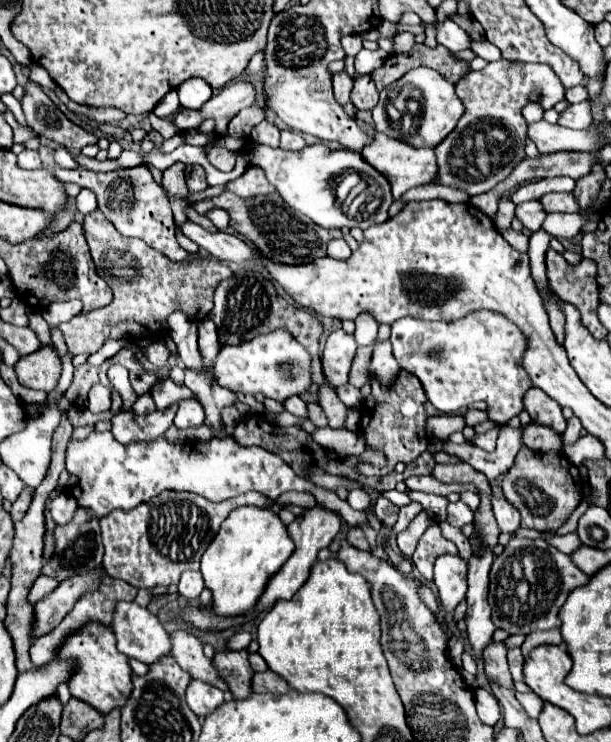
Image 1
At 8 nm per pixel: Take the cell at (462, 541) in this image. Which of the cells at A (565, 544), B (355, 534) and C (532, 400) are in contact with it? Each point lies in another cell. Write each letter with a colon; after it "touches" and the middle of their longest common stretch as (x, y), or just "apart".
A: apart
B: apart
C: apart

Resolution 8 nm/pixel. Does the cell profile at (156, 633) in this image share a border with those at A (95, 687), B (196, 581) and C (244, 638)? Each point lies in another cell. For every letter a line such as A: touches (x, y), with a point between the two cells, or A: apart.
A: touches (116, 645)
B: apart
C: apart

